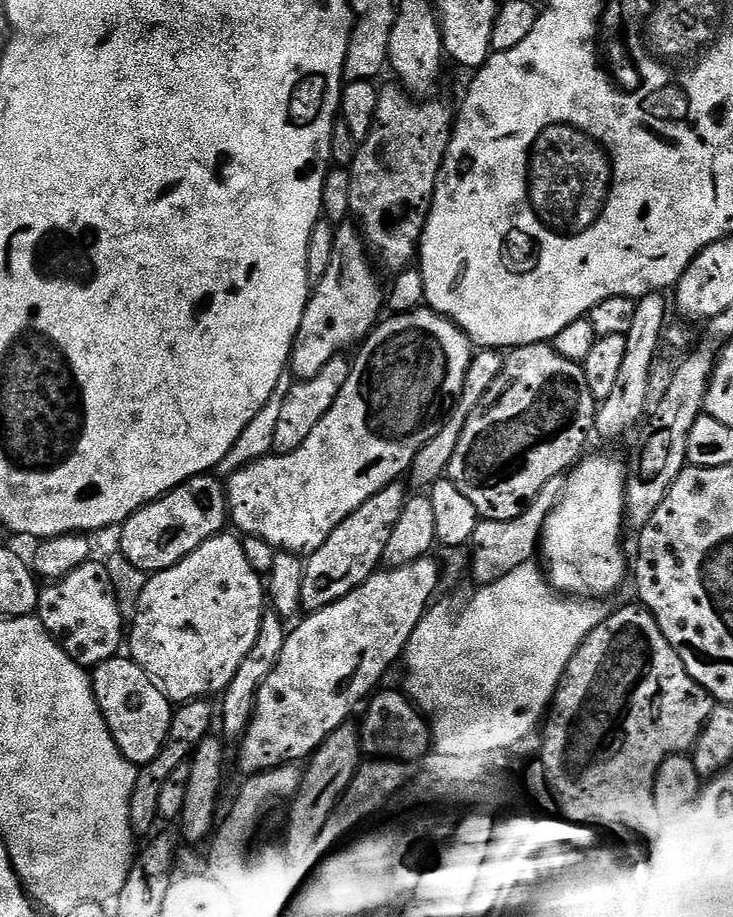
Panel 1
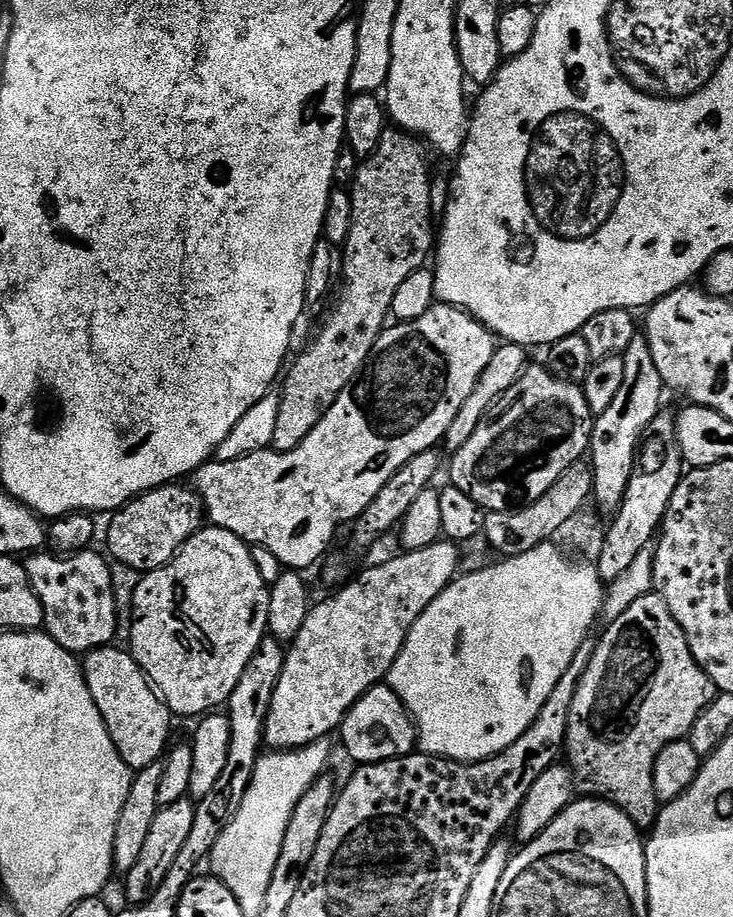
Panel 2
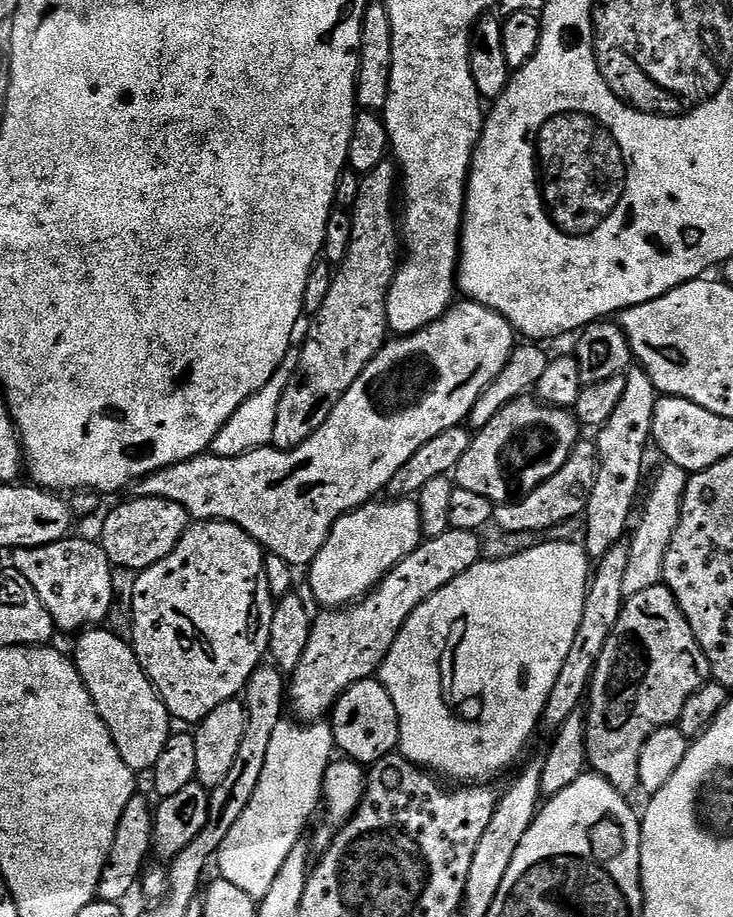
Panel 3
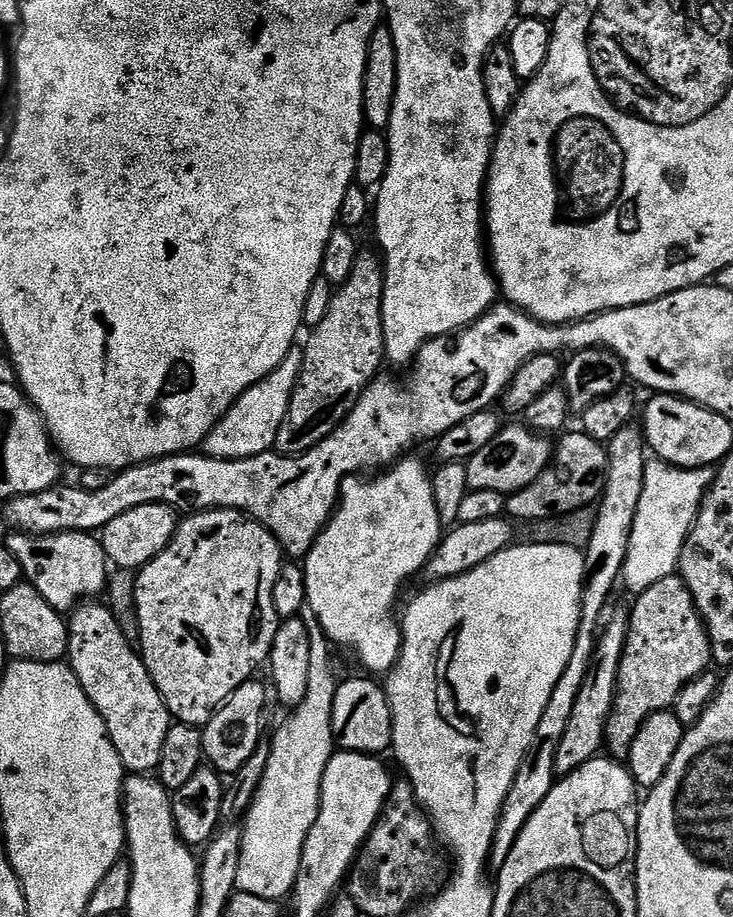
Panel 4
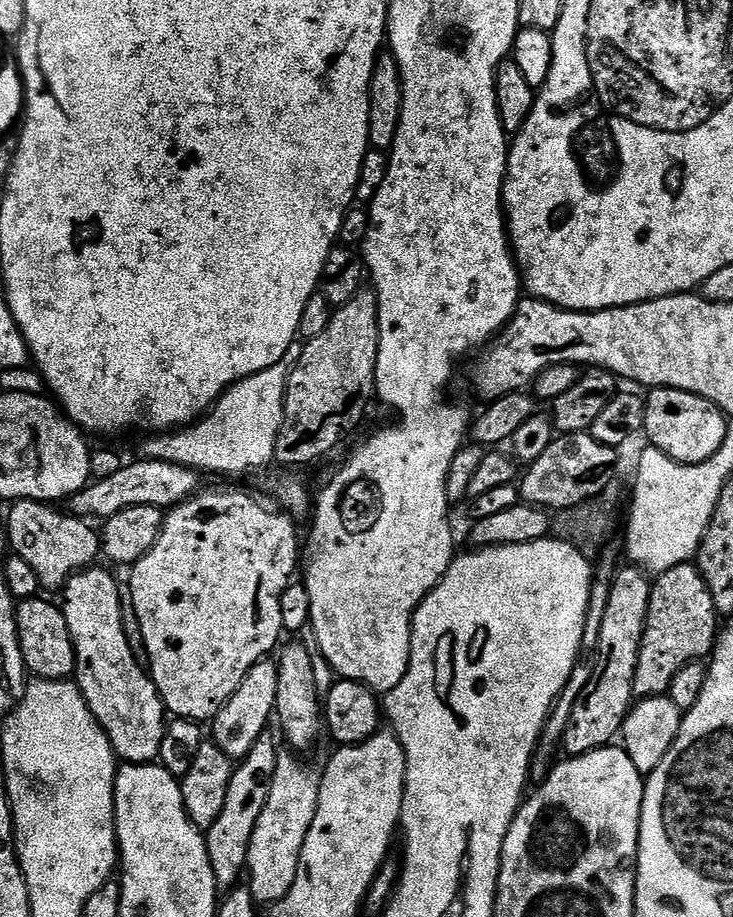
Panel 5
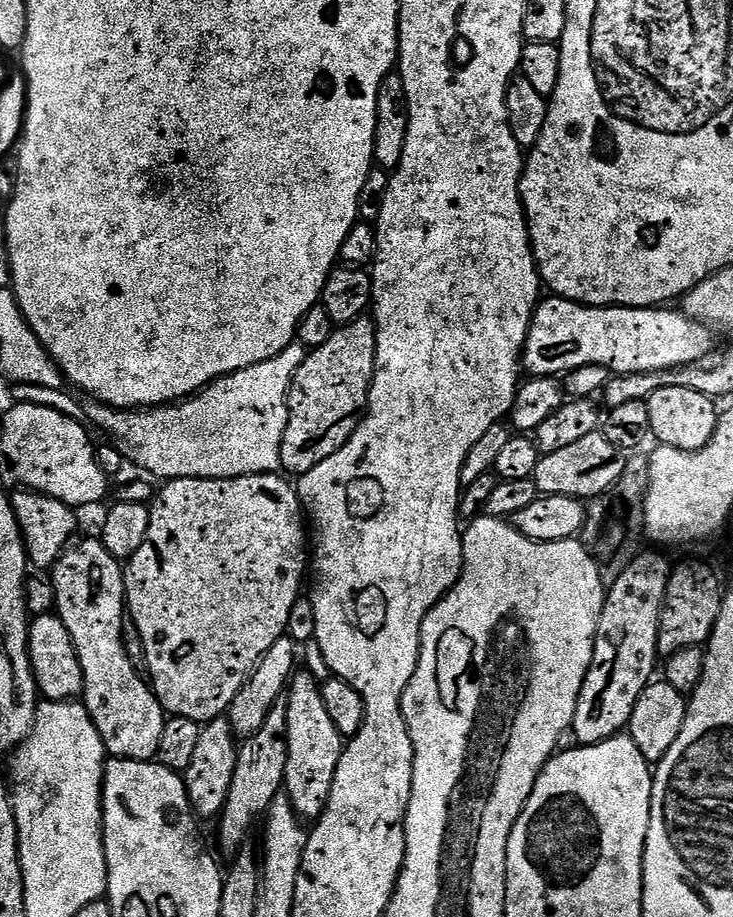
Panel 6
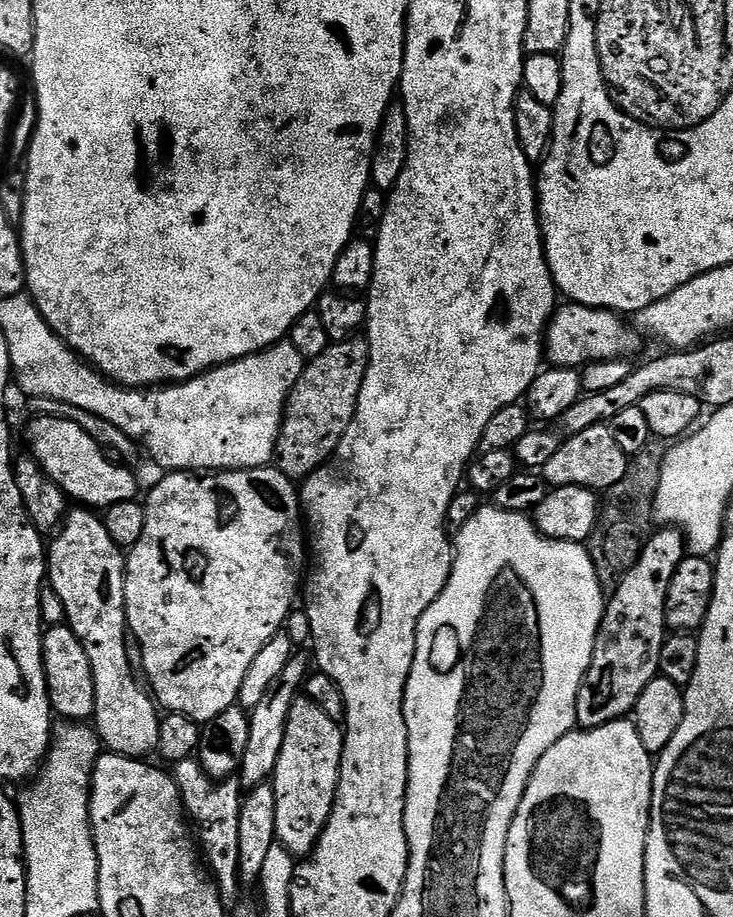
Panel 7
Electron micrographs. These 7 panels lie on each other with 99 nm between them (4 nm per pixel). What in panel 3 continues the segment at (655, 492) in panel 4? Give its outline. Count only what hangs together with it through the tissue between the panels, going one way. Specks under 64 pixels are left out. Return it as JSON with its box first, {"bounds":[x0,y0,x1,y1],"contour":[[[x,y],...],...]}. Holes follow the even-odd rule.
{"bounds":[625,463,689,597],"contour":[[[665,463],[663,467],[664,469],[657,474],[656,481],[652,484],[652,493],[649,494],[648,501],[645,504],[643,501],[644,521],[637,526],[636,533],[634,528],[630,536],[632,549],[630,550],[630,567],[626,569],[625,597],[638,594],[638,590],[650,590],[650,586],[661,583],[664,575],[664,559],[674,530],[678,526],[680,507],[688,485],[689,473],[676,464]]]}

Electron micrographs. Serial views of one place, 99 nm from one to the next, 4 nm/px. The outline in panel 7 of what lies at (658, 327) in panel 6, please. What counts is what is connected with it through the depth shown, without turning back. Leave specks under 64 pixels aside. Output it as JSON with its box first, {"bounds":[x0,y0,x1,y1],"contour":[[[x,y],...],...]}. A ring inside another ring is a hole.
{"bounds":[544,302,641,369],"contour":[[[564,302],[553,312],[544,334],[544,350],[549,365],[579,369],[593,360],[632,358],[640,348],[641,333],[628,324],[623,315],[606,308],[587,308],[581,304]]]}

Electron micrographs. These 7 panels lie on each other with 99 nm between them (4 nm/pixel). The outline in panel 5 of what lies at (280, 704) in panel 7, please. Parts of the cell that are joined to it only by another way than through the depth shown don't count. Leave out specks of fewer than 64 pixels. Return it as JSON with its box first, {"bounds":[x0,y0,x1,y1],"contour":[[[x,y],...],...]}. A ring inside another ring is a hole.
{"bounds":[204,734,282,889],"contour":[[[265,734],[258,738],[258,742],[254,742],[250,754],[246,754],[233,767],[222,814],[218,814],[214,826],[206,830],[204,838],[217,889],[233,889],[241,883],[245,875],[250,854],[250,838],[254,838],[254,826],[258,826],[258,817],[262,815],[262,810],[266,810],[266,798],[270,798],[270,786],[274,770],[278,770],[280,755],[282,752],[281,749],[276,749],[275,738],[272,734]]]}

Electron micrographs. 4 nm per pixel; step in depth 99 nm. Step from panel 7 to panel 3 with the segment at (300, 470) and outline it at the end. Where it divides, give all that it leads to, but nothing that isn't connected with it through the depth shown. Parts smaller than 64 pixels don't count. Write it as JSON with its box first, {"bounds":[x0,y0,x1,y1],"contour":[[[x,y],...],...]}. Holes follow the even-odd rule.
{"bounds":[271,159,402,452],"contour":[[[391,159],[382,161],[374,170],[363,173],[357,202],[350,209],[352,229],[350,250],[335,269],[330,291],[322,301],[322,310],[311,317],[312,325],[299,345],[300,361],[290,386],[278,402],[271,447],[289,452],[302,446],[330,418],[334,406],[354,378],[382,350],[389,339],[386,302],[392,280],[402,260],[402,237],[398,227],[398,168]]]}

